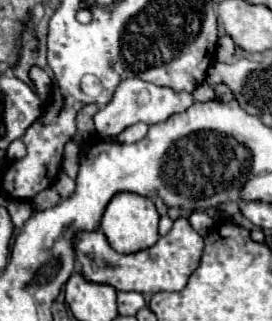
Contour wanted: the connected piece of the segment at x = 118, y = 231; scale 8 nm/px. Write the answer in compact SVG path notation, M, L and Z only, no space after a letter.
M116 193L110 203L106 205L106 211L102 215L100 227L108 239L108 243L122 253L134 253L146 247L152 247L158 241L158 211L154 207L154 201L144 195L136 193Z

